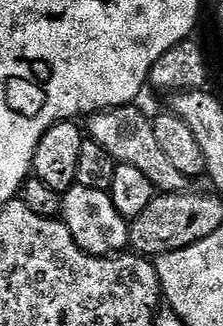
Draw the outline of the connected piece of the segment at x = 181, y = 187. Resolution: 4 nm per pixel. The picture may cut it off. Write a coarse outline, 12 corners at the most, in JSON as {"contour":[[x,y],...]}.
{"contour":[[135,105],[93,113],[89,139],[159,193],[185,193]]}

